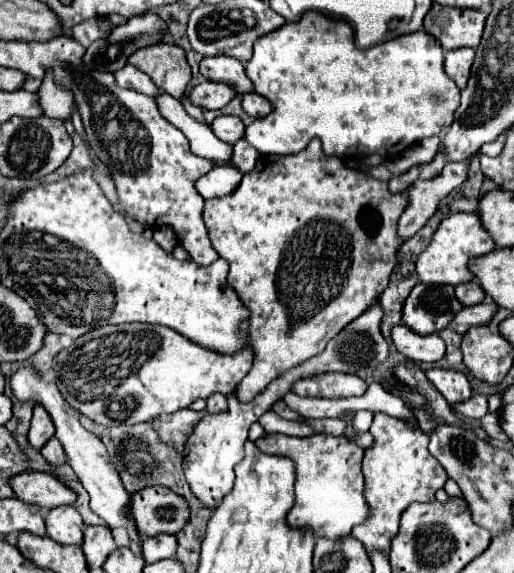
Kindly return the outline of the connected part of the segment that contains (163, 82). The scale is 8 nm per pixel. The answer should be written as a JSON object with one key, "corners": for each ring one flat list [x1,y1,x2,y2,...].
{"corners":[[160,42,154,46,146,46,144,50,134,52,128,58,128,64,148,74,162,92,174,98,184,96,184,90,192,78,184,48,180,48,174,42]]}

